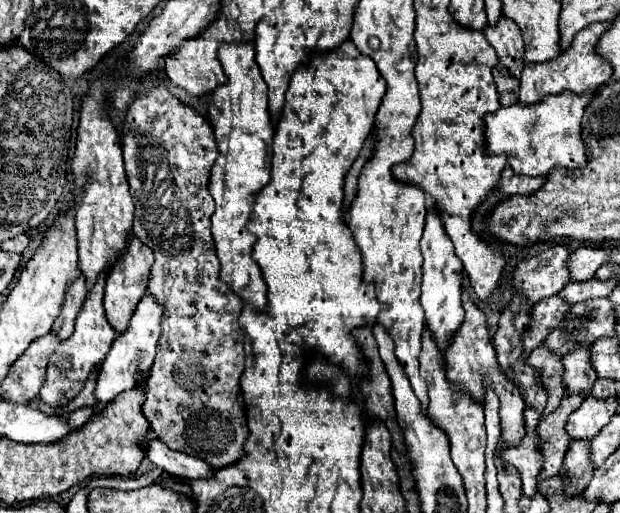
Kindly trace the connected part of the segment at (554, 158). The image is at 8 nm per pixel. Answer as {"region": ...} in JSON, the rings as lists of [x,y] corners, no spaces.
{"region":[[[558,94],[556,98],[544,98],[544,102],[538,102],[536,106],[508,106],[500,108],[484,118],[484,138],[486,138],[486,154],[496,156],[496,154],[506,154],[508,164],[512,166],[514,174],[520,176],[548,176],[552,168],[564,166],[568,170],[584,168],[586,166],[586,152],[584,144],[580,138],[580,120],[584,114],[586,104],[592,100],[592,94],[588,98],[576,98],[576,94]]]}

